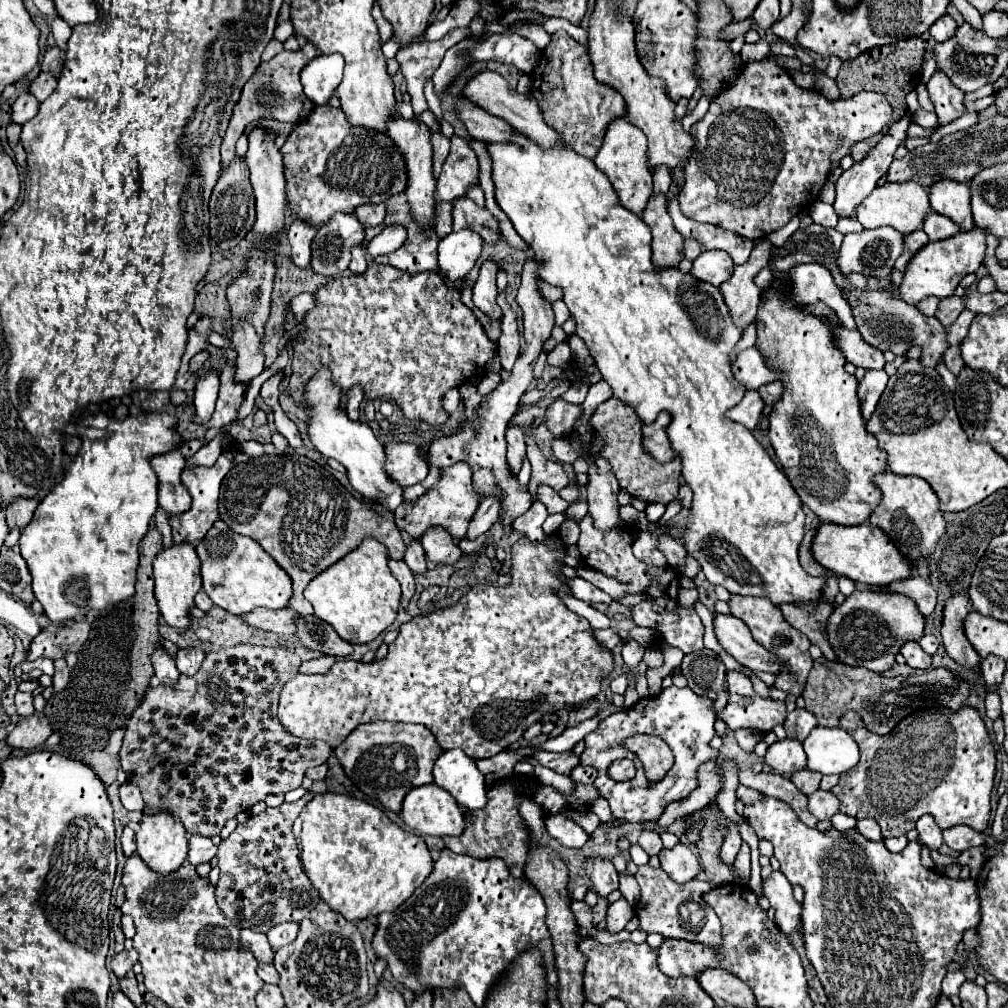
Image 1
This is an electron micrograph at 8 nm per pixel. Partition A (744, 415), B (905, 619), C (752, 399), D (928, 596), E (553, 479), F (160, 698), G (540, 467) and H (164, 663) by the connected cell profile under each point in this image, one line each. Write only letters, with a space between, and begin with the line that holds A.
A C
B
D
E G
F
H

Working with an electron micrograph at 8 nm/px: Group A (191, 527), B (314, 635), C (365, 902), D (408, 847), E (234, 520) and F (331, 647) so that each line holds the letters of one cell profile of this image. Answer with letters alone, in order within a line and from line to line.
A
B F
C D
E

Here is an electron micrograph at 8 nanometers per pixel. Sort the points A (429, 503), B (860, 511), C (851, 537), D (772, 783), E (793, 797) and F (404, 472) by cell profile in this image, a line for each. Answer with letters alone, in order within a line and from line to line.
A
B
C
D E
F

